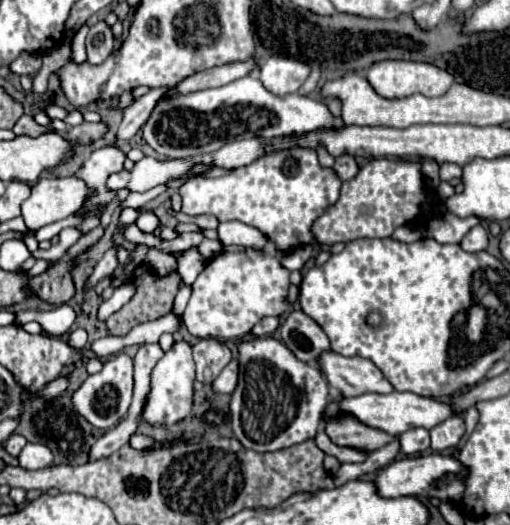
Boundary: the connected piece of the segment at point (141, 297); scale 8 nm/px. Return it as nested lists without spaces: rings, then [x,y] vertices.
[[[140,264],[132,272],[132,278],[124,284],[134,284],[136,294],[130,300],[130,330],[136,324],[156,320],[172,310],[174,296],[182,284],[178,272],[170,272],[166,276],[156,276],[156,272]]]

